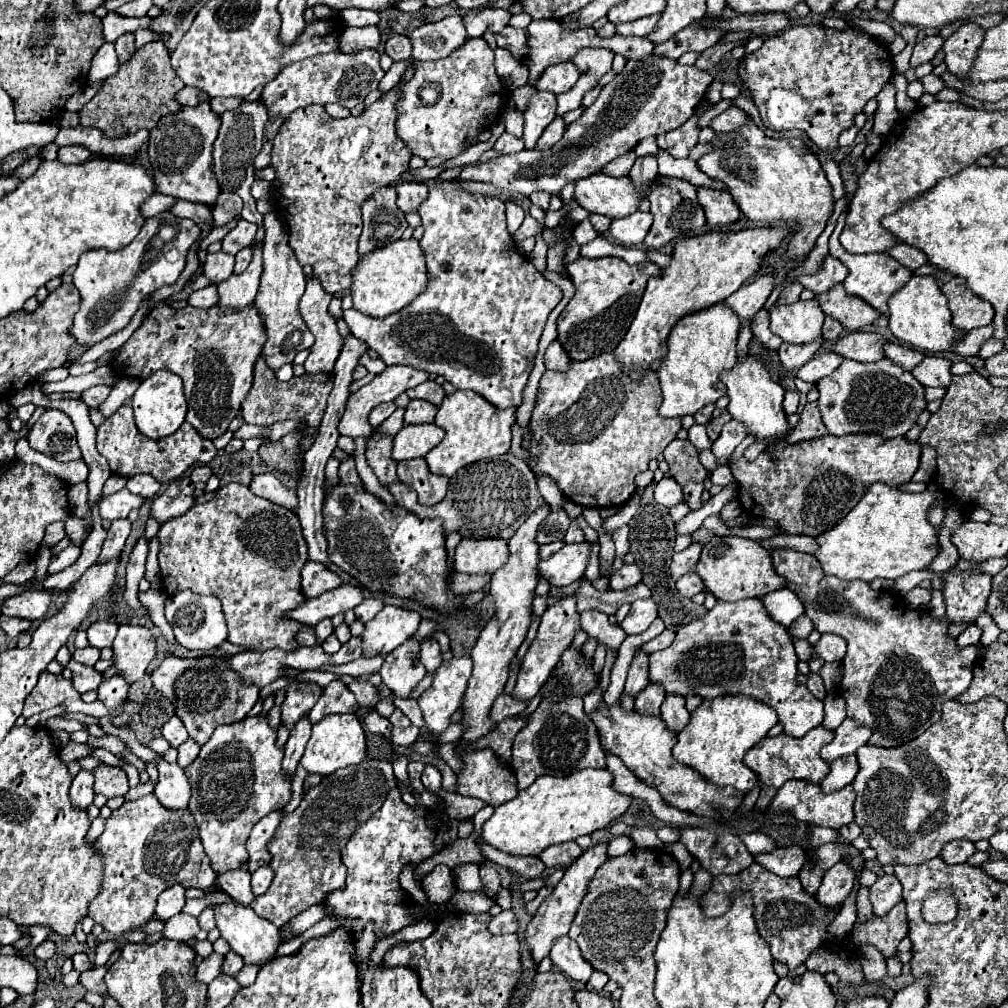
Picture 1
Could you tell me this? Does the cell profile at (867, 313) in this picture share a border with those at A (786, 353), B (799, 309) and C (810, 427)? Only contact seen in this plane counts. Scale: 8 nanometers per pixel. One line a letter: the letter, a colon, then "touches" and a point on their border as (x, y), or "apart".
A: apart
B: touches (820, 306)
C: apart

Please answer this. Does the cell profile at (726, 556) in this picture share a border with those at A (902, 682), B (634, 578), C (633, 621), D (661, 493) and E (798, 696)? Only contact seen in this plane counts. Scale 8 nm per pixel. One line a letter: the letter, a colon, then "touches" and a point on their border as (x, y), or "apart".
A: touches (776, 570)
B: apart
C: apart
D: apart
E: touches (739, 599)

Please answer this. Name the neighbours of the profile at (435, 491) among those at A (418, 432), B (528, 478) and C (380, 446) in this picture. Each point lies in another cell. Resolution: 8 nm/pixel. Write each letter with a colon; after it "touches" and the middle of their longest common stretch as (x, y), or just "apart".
A: touches (411, 459)
B: touches (417, 493)
C: touches (396, 472)

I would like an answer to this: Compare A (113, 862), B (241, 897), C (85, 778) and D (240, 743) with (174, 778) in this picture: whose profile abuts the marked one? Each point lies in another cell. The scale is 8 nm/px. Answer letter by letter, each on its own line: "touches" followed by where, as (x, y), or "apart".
A: touches (167, 807)
B: apart
C: apart
D: touches (189, 786)

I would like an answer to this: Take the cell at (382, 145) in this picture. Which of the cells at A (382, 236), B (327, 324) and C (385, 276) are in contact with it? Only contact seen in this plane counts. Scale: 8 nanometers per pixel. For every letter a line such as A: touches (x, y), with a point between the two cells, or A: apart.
A: touches (362, 218)
B: touches (322, 284)
C: touches (352, 272)

